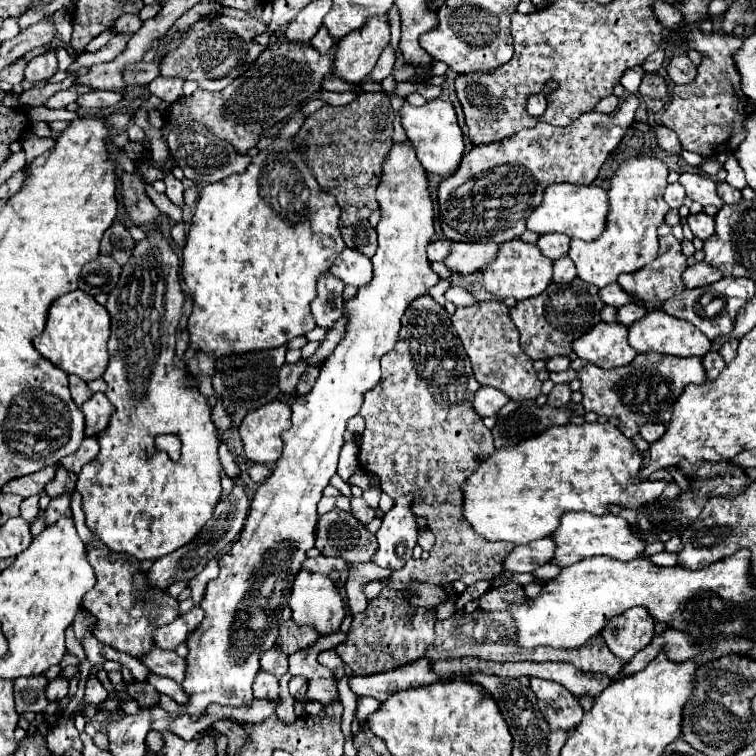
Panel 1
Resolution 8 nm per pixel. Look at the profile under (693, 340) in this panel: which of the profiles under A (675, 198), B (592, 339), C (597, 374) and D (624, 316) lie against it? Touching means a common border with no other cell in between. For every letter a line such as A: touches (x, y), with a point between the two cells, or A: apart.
A: apart
B: touches (629, 343)
C: touches (670, 354)
D: touches (638, 319)

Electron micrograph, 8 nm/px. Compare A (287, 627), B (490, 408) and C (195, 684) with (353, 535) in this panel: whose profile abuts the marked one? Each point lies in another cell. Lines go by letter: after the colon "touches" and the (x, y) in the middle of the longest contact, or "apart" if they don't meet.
A: apart
B: apart
C: touches (315, 531)

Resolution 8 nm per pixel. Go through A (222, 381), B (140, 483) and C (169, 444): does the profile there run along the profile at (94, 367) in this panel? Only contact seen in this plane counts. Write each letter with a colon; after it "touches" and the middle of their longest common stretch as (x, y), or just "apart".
A: apart
B: touches (108, 340)
C: apart

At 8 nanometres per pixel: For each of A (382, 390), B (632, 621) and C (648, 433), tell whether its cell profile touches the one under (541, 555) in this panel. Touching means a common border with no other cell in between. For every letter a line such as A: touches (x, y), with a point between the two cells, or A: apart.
A: touches (505, 557)
B: apart
C: apart

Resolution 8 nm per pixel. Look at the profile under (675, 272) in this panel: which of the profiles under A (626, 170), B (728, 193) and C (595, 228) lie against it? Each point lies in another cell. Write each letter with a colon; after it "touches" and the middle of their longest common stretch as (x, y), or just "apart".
A: touches (643, 265)
B: apart
C: apart

